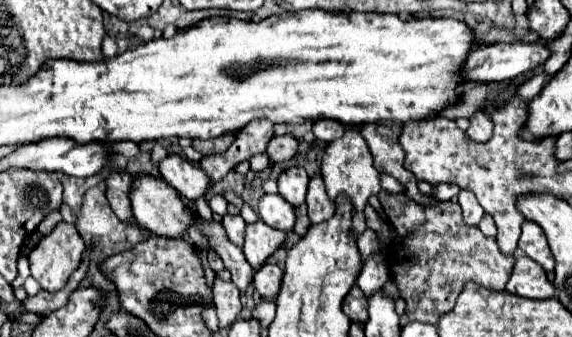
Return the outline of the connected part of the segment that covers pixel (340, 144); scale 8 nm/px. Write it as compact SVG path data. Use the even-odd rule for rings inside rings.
M347 127L345 129L345 135L341 139L335 139L333 143L327 145L325 149L325 155L323 155L323 167L321 167L321 173L323 173L323 181L325 181L325 187L327 187L327 193L331 199L335 199L337 195L347 195L355 207L355 215L353 215L353 231L359 235L363 233L367 227L365 227L365 219L363 219L363 209L367 205L367 199L371 195L377 195L381 191L381 185L379 185L379 177L381 173L373 167L373 159L371 159L371 153L369 153L369 147L365 143L365 139L361 137L361 133L357 129L351 129Z

